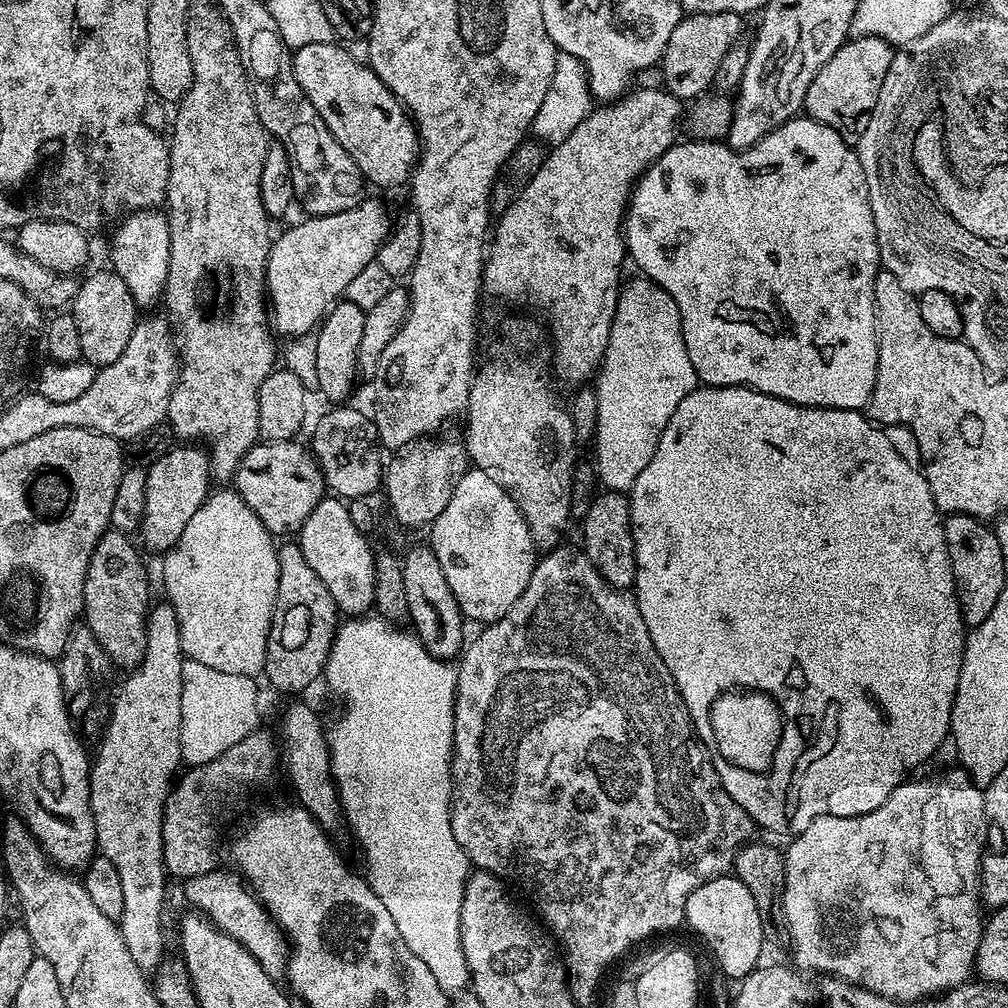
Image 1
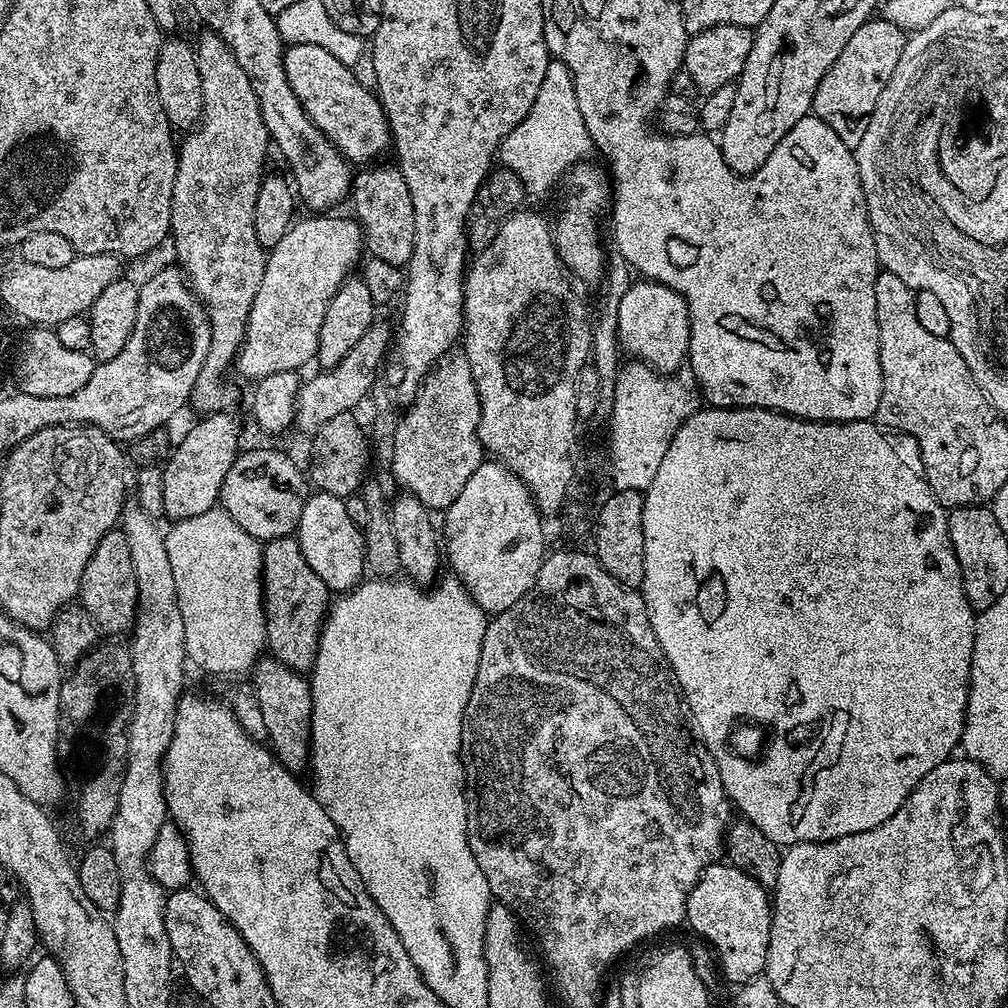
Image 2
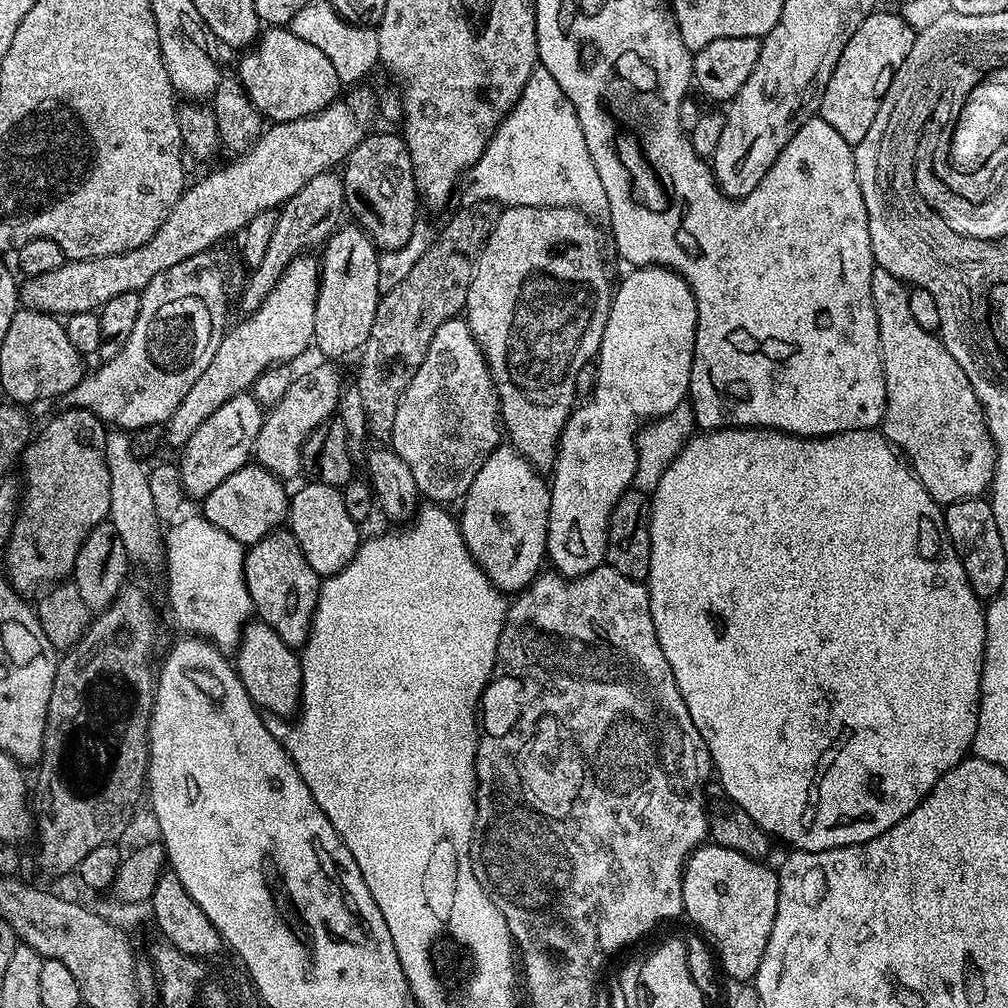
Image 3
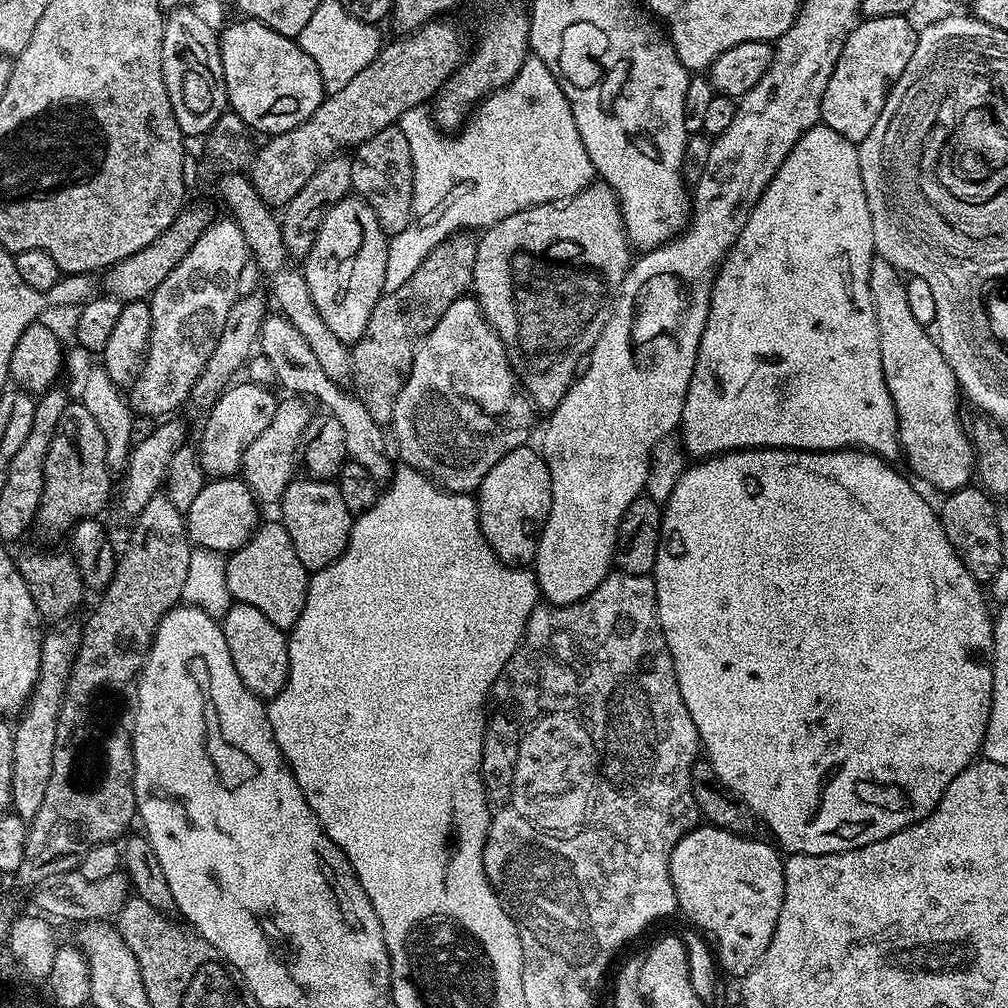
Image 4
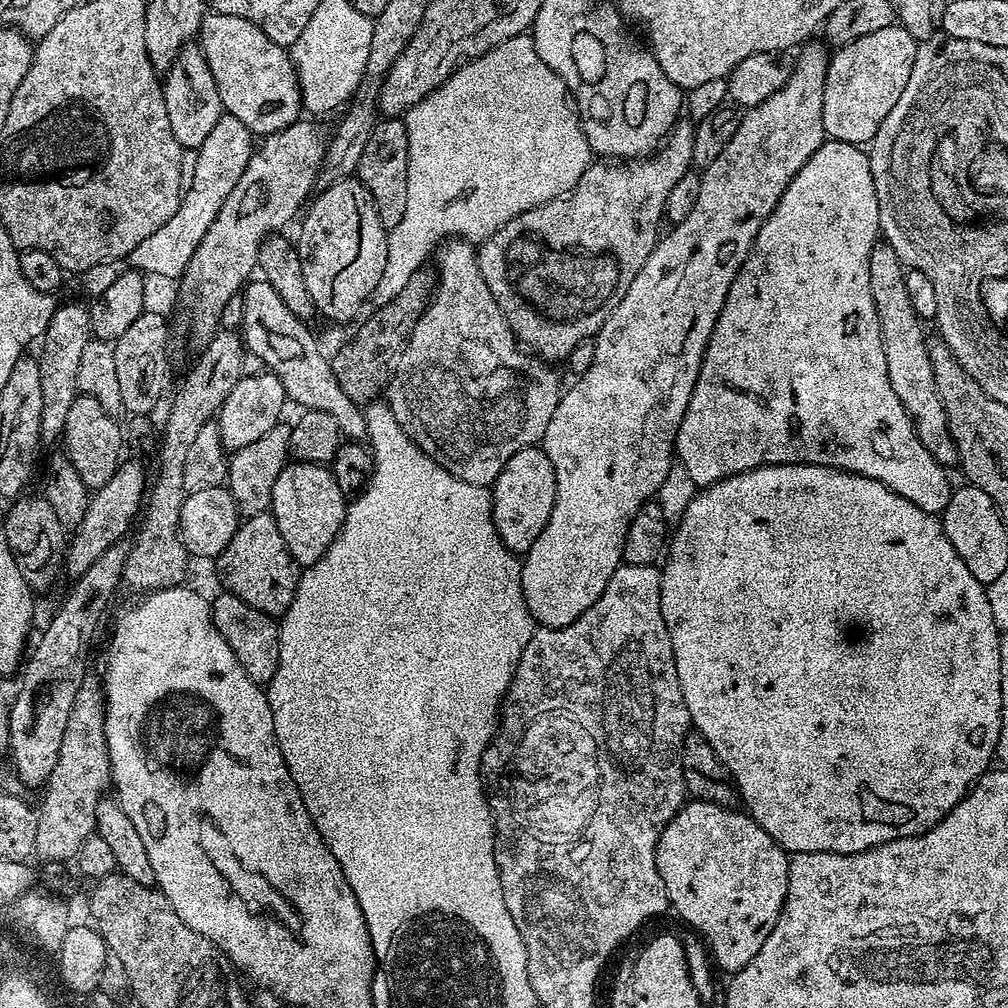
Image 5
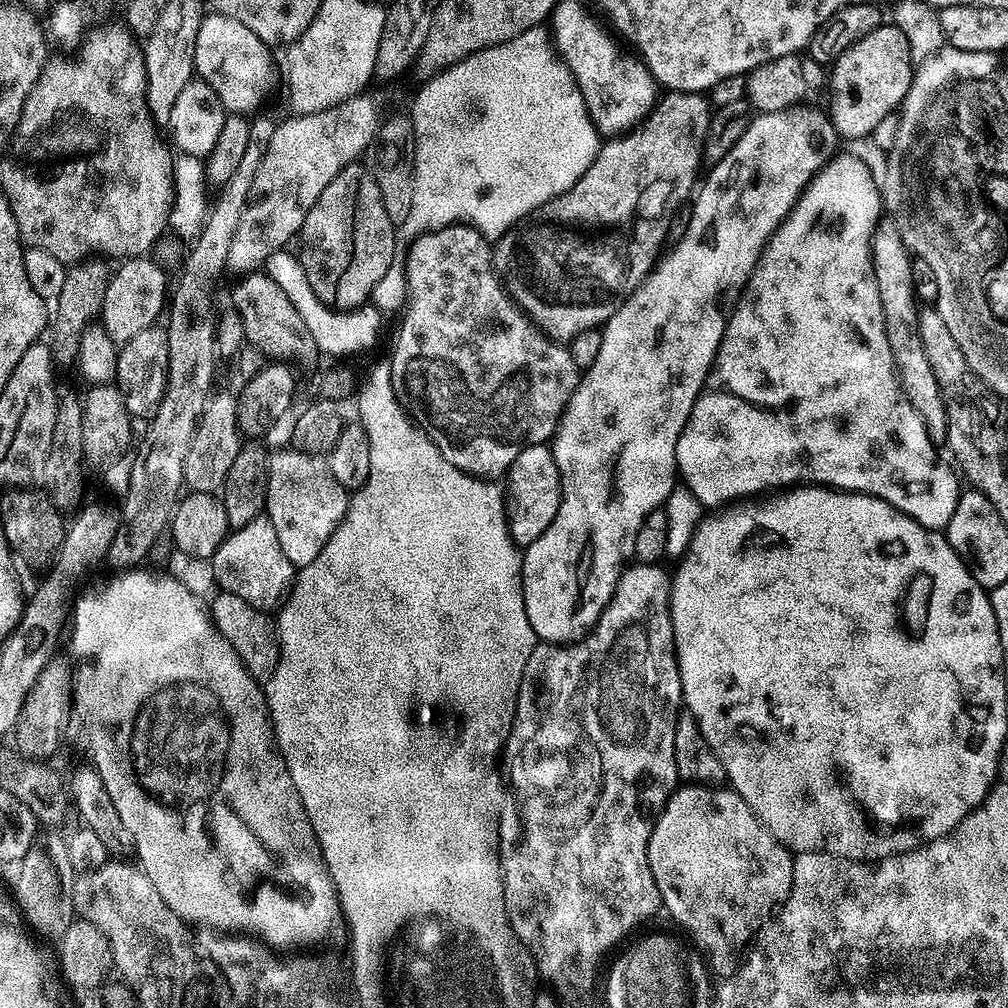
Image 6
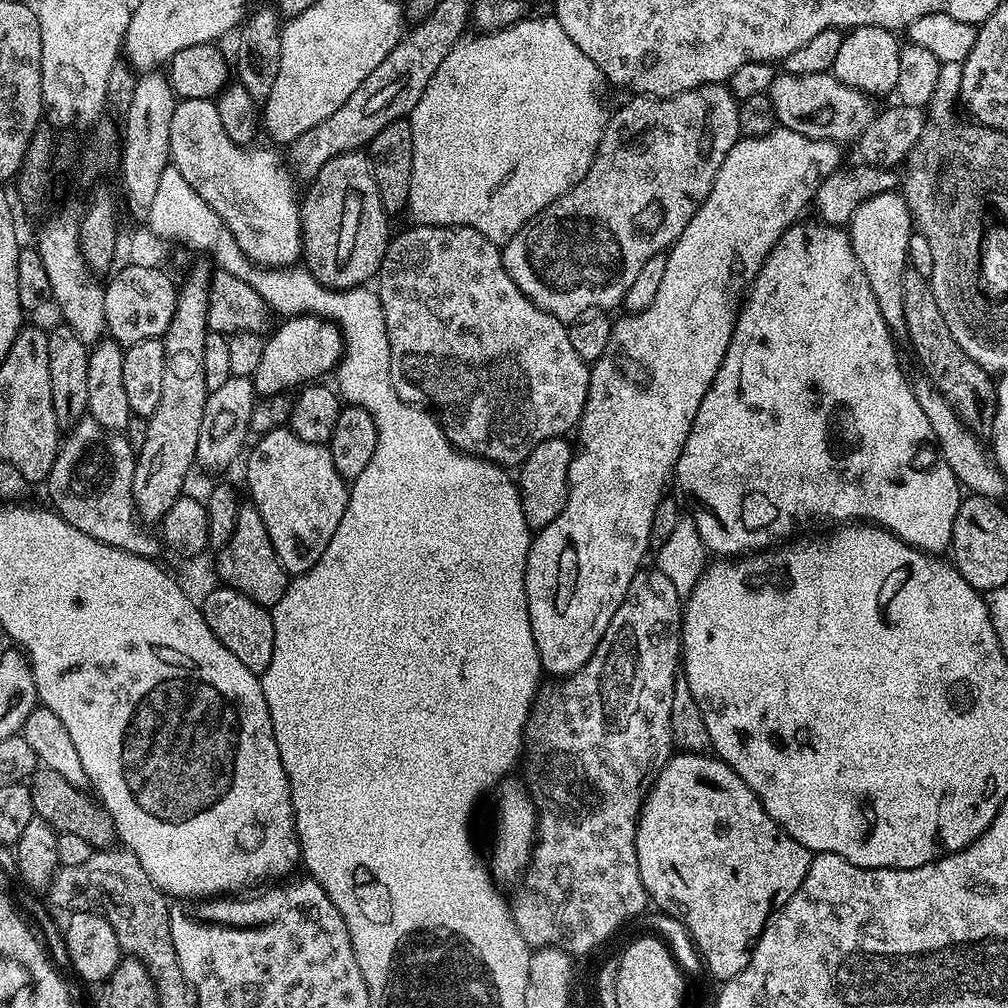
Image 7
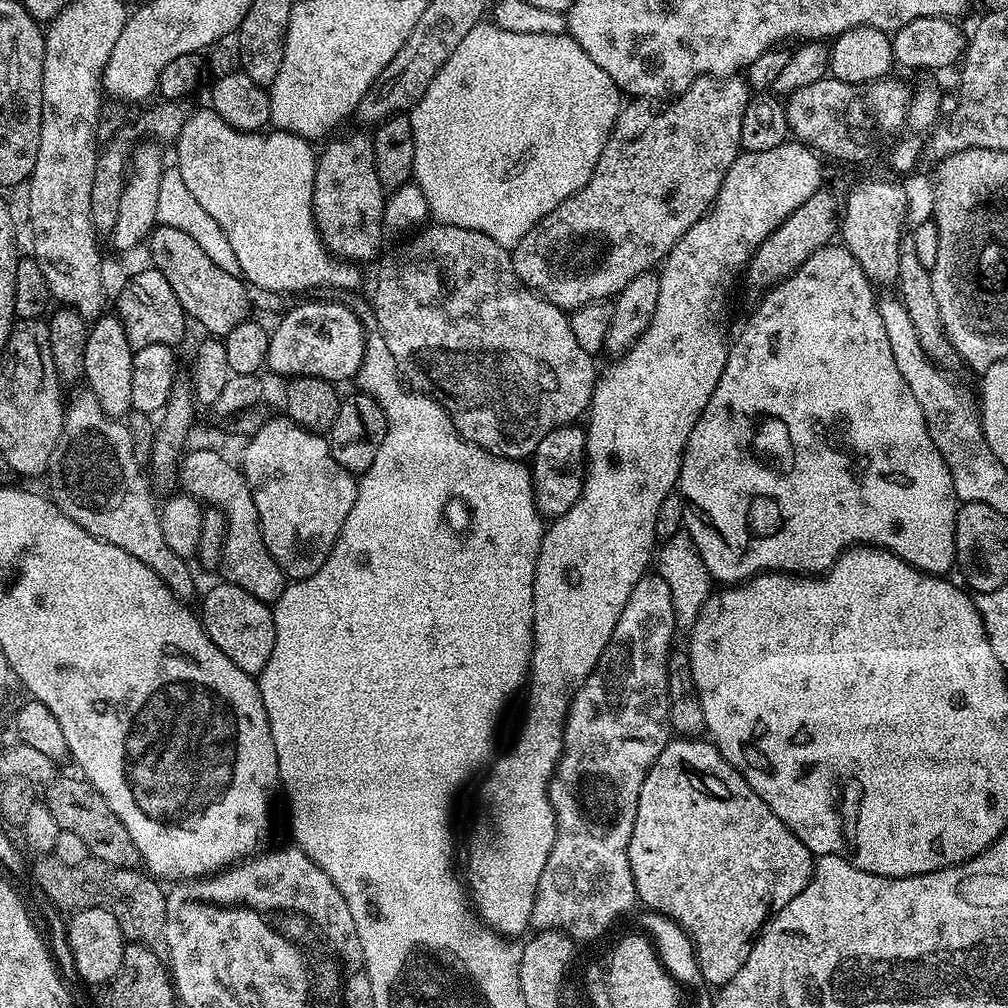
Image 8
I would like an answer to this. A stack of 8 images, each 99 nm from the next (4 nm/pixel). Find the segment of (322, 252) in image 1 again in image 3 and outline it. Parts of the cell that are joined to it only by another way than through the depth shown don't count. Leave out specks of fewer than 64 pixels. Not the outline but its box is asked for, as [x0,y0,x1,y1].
[166,254,320,446]

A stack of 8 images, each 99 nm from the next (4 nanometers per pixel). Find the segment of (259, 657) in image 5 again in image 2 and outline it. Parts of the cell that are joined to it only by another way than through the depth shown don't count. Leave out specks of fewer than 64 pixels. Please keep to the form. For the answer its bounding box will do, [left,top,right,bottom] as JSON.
[250,658,312,774]

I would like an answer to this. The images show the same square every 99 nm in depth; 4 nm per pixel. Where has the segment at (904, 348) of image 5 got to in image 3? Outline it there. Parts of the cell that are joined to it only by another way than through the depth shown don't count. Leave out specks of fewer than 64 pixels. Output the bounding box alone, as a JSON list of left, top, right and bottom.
[870,267,996,506]

